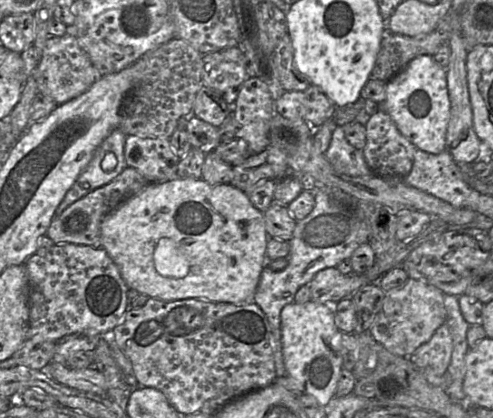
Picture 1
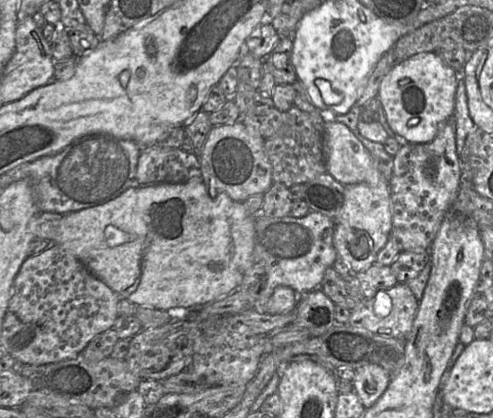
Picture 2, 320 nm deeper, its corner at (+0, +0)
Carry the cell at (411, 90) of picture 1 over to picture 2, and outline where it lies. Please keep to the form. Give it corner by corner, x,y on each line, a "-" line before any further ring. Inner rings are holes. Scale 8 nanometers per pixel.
423,52
396,63
388,71
379,84
378,99
384,109
386,121
394,133
404,137
409,143
427,143
435,138
443,123
452,117
456,86
456,71
447,66
436,52
-
412,118
418,118
419,123
411,127
408,120

